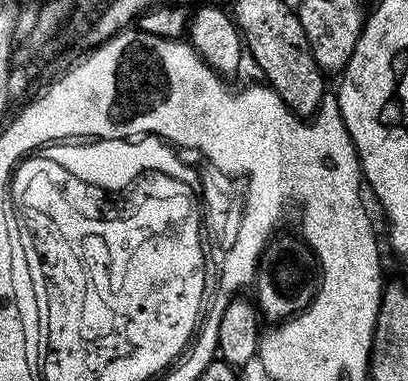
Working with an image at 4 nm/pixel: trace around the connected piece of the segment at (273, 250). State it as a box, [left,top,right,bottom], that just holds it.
[256,235,320,322]

